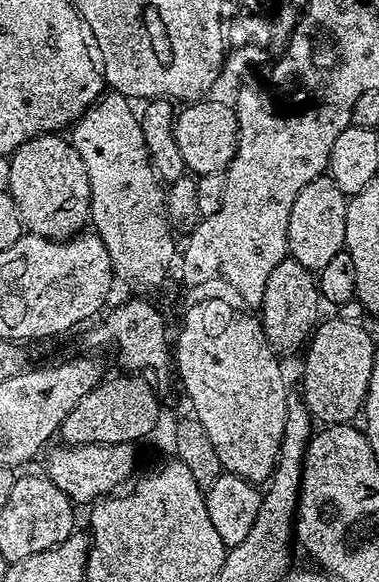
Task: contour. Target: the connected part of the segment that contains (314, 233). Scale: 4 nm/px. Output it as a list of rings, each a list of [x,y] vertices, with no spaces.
[[[323,176],[309,182],[296,196],[296,204],[292,206],[288,222],[289,257],[295,258],[312,272],[320,272],[324,264],[332,261],[332,256],[343,253],[347,216],[348,196],[334,178]]]

